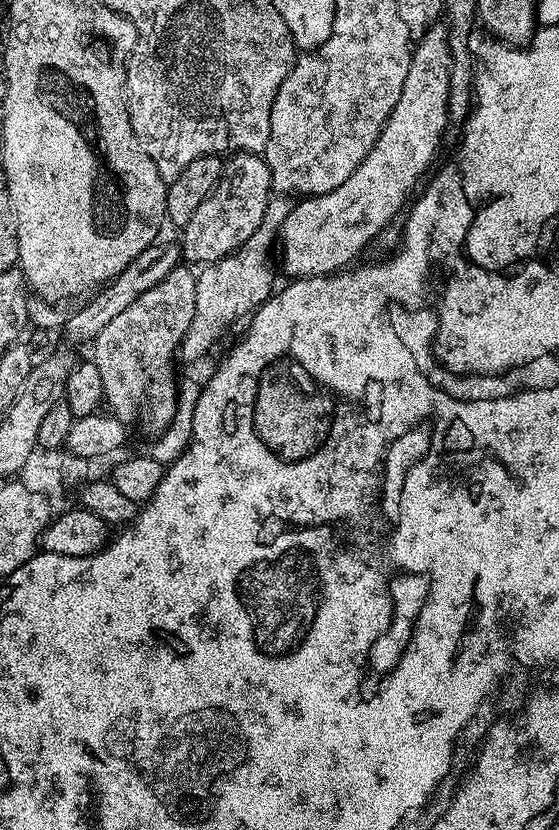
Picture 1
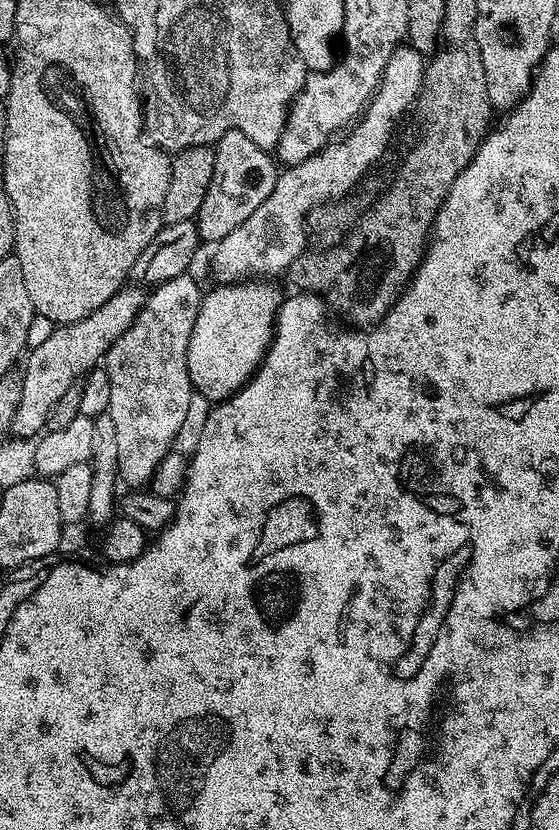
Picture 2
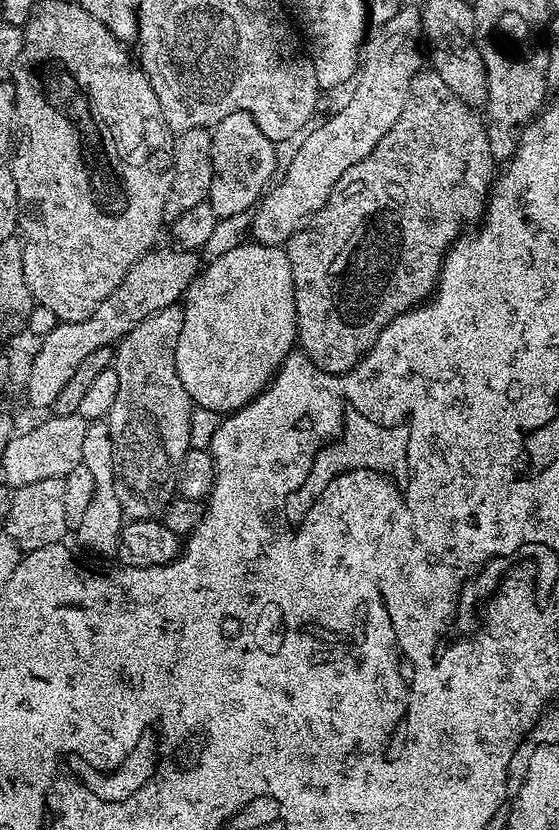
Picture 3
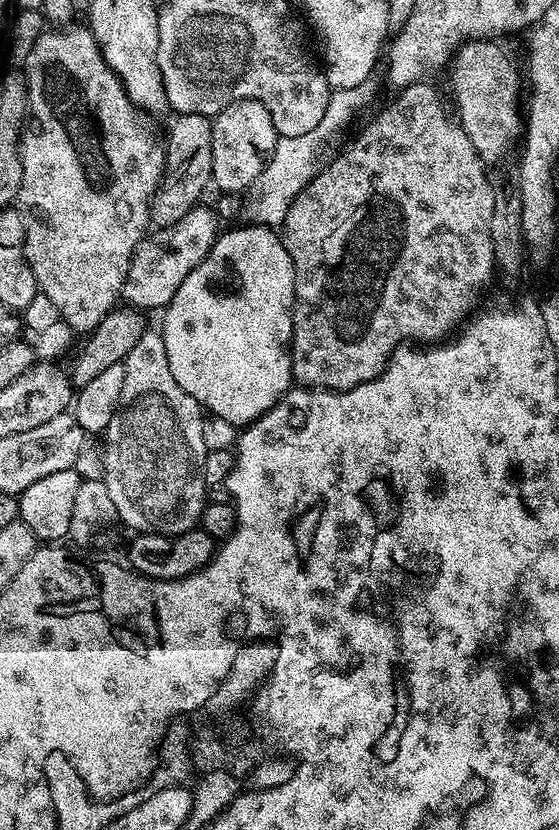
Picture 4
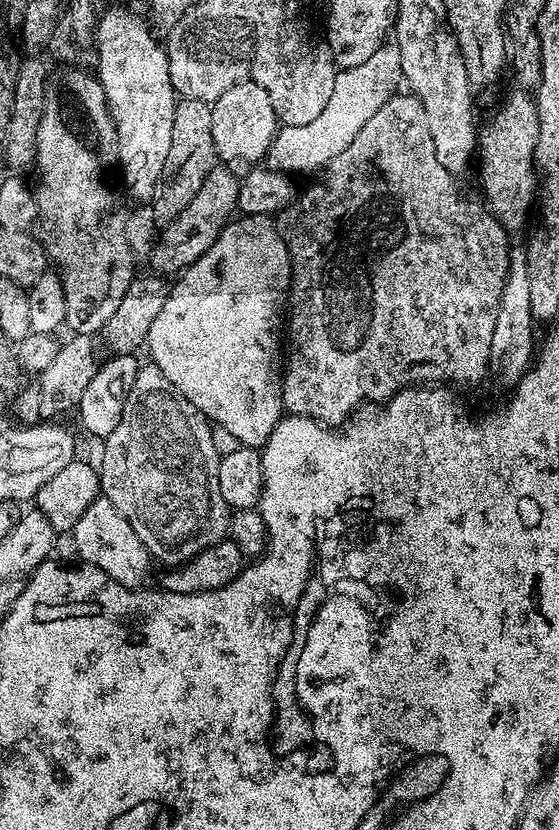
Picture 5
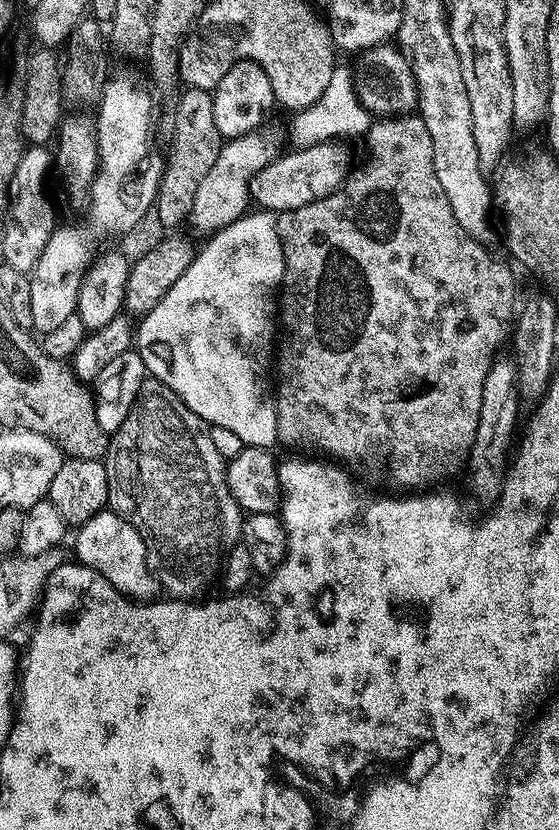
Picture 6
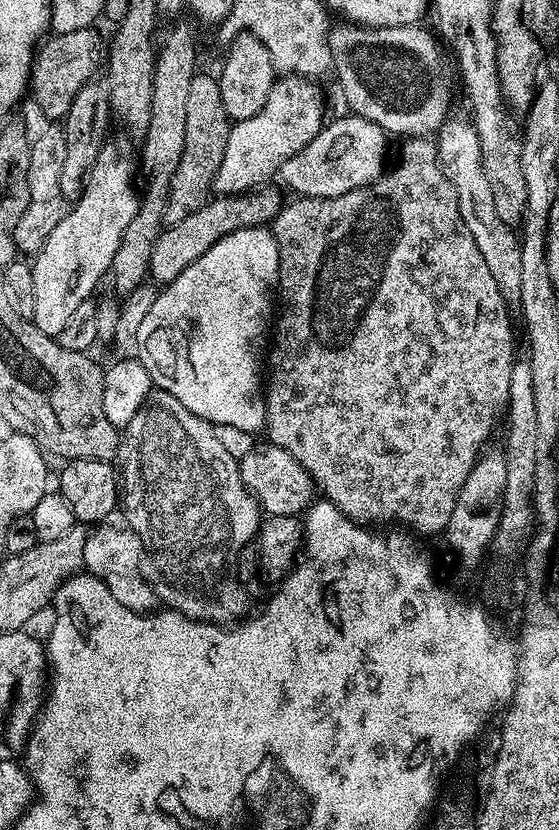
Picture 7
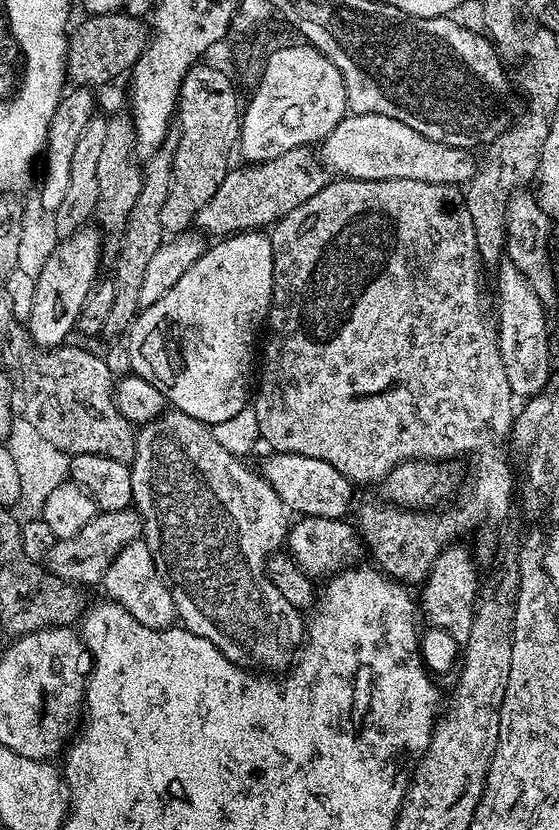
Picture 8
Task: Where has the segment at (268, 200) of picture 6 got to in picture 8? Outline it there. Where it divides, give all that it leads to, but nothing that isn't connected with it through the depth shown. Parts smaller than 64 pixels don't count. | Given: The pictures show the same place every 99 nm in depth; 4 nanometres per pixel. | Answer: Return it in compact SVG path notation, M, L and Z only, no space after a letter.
M348 114L321 142L320 149L321 163L329 171L353 180L410 180L464 186L478 171L478 160L471 149L434 142L404 122L380 114Z

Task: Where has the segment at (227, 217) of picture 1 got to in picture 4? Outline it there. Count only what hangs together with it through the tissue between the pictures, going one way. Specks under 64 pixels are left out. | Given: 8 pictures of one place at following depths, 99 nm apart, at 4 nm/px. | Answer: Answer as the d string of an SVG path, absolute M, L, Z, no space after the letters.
M242 99L226 105L212 120L212 184L224 192L247 193L262 174L276 140L276 128L264 103Z

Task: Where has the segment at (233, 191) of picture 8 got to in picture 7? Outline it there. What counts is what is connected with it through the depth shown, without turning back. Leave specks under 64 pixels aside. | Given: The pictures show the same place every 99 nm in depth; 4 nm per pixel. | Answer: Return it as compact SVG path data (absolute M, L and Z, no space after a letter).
M261 186L243 194L217 195L198 210L194 210L190 218L182 218L182 222L167 225L150 254L149 277L156 279L160 286L167 286L174 278L178 278L178 274L182 274L182 270L186 270L186 266L202 258L202 254L206 254L210 246L226 238L226 234L243 228L258 228L275 220L282 207L282 199L280 200L278 189L268 187L272 186Z

